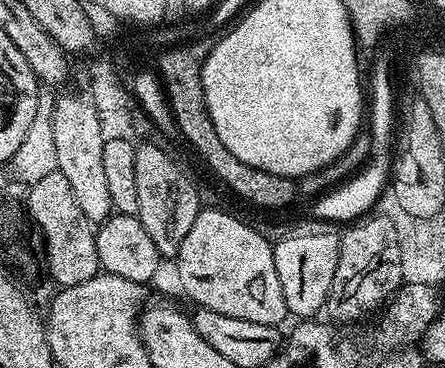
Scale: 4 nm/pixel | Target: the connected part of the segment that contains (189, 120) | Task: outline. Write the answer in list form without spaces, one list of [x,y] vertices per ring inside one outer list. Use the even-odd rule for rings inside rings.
[[[193,41],[190,45],[166,48],[161,58],[157,61],[156,72],[160,82],[164,86],[165,98],[169,103],[169,109],[173,113],[173,122],[176,132],[185,136],[185,141],[205,160],[205,165],[226,185],[229,193],[234,198],[241,198],[243,183],[237,183],[237,164],[240,160],[223,147],[223,139],[215,131],[215,123],[211,123],[211,115],[207,111],[207,103],[203,95],[203,63],[207,59],[211,48],[210,42]]]

